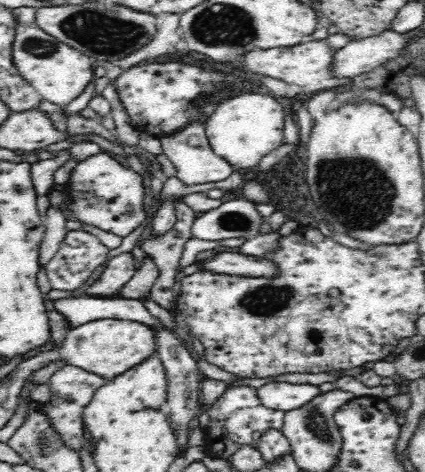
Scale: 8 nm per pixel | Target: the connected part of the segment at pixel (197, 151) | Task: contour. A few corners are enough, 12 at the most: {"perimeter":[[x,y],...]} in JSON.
{"perimeter":[[203,124],[160,138],[162,153],[189,186],[235,171],[213,150]]}

